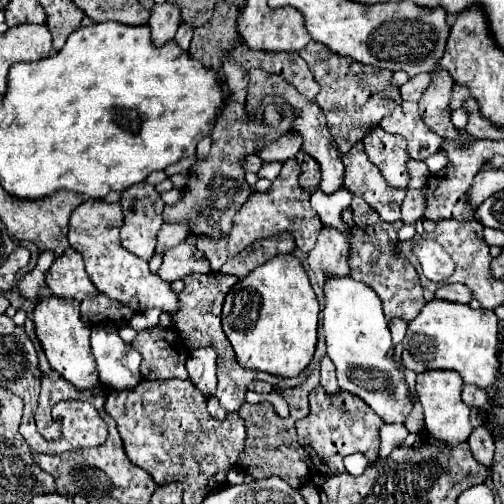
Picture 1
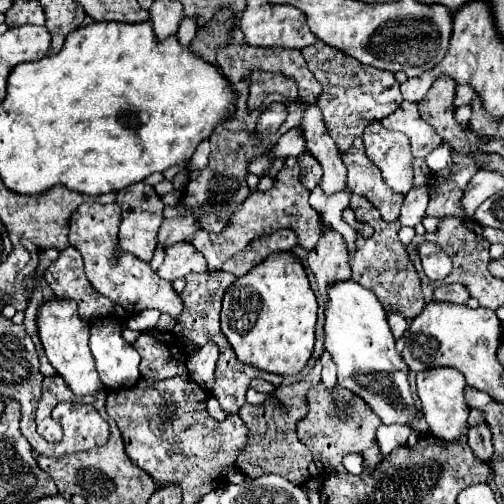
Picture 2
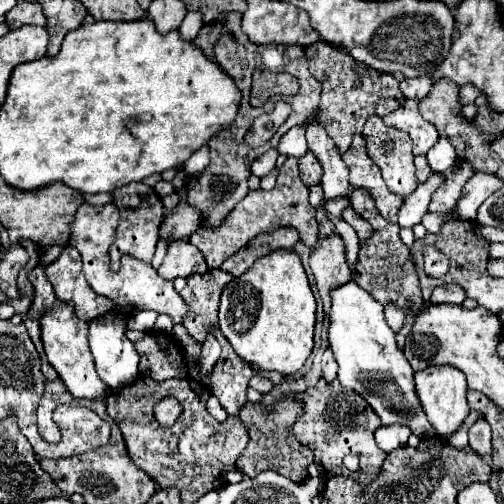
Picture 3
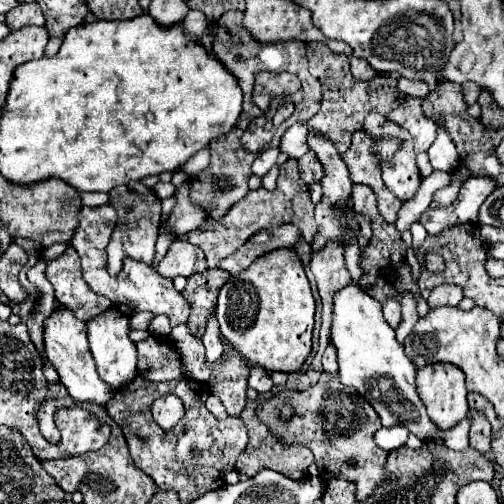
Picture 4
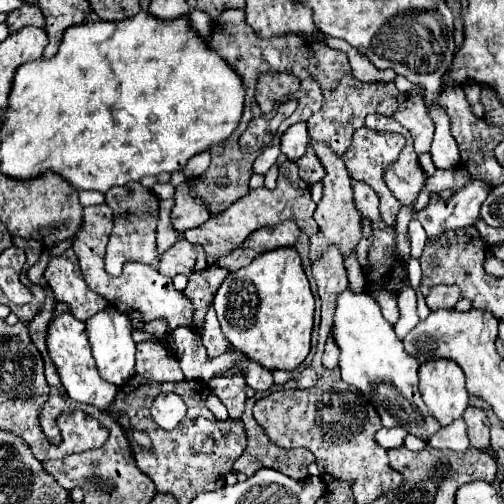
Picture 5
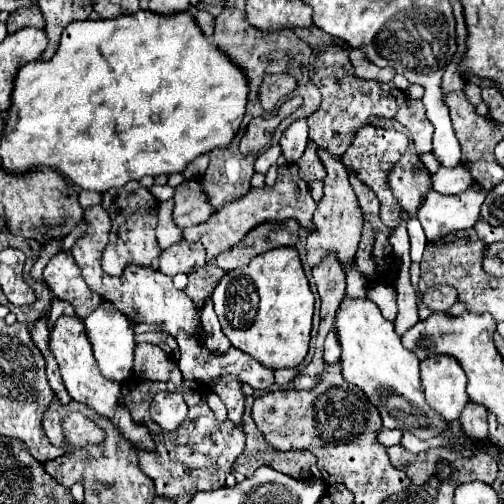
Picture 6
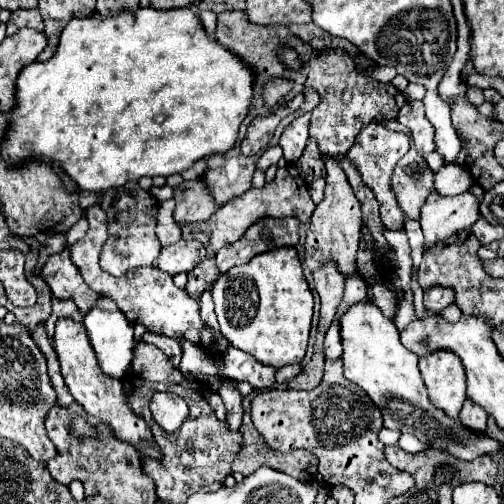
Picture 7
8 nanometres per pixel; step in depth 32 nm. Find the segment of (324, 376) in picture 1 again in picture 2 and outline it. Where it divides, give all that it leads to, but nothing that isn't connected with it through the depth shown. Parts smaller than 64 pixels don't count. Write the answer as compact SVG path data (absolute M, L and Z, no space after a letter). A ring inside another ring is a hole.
M328 352L322 354L320 362L322 362L322 382L326 384L326 388L334 388L336 386L336 364L332 362Z

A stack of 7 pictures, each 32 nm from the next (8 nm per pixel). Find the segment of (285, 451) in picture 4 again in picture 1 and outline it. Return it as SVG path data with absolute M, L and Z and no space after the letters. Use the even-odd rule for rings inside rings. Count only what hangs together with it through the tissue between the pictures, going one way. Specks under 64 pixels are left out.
M242 404L238 410L240 418L246 424L246 446L244 452L238 458L238 466L256 476L256 478L268 478L268 476L278 476L282 480L286 480L292 488L300 488L302 484L306 484L310 480L310 470L304 462L304 458L308 456L308 452L298 444L296 440L296 428L292 422L288 420L268 420L268 414L276 414L272 410L272 406L268 404L266 416L256 416L256 404Z

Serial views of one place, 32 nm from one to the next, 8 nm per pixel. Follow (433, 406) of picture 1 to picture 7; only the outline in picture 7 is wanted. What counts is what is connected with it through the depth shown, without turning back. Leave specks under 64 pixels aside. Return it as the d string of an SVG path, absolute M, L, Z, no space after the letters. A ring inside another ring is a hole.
M432 352L420 358L420 374L428 390L428 400L448 418L458 418L466 400L466 374L452 352Z

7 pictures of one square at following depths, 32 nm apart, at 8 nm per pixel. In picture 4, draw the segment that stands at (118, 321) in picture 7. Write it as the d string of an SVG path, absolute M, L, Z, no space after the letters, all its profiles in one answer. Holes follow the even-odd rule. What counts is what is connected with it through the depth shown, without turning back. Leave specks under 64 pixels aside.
M116 308L106 310L98 316L94 316L92 320L86 322L88 324L88 342L90 342L90 350L92 356L96 360L96 370L100 374L100 378L110 384L112 388L120 388L128 382L132 382L136 378L136 346L134 342L128 338L130 326L128 326L128 318L124 314L120 314Z

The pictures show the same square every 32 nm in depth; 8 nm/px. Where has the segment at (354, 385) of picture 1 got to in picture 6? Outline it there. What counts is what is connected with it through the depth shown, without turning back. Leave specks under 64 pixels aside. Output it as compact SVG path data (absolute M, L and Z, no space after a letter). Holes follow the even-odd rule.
M344 296L334 326L342 348L340 366L344 380L358 386L368 396L368 400L378 408L386 428L412 432L420 440L428 440L448 428L448 424L432 412L424 400L416 356L402 346L394 332L394 324L382 316L380 308L370 298Z

